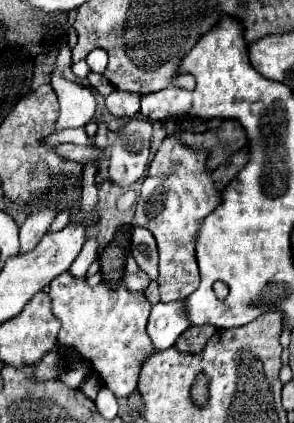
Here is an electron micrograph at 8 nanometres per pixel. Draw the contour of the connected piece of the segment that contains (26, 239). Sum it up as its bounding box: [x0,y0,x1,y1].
[20,206,56,254]

